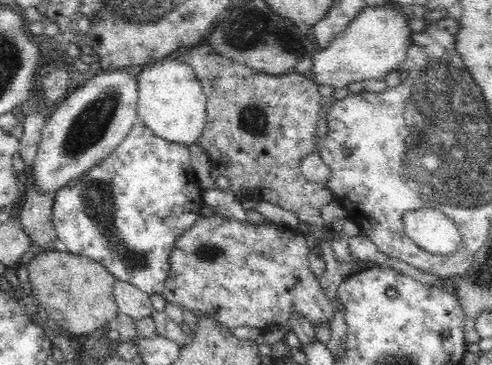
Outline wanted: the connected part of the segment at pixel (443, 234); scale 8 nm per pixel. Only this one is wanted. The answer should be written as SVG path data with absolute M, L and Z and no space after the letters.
M431 208L407 211L403 229L421 249L447 255L460 248L462 235L455 222L442 211Z

